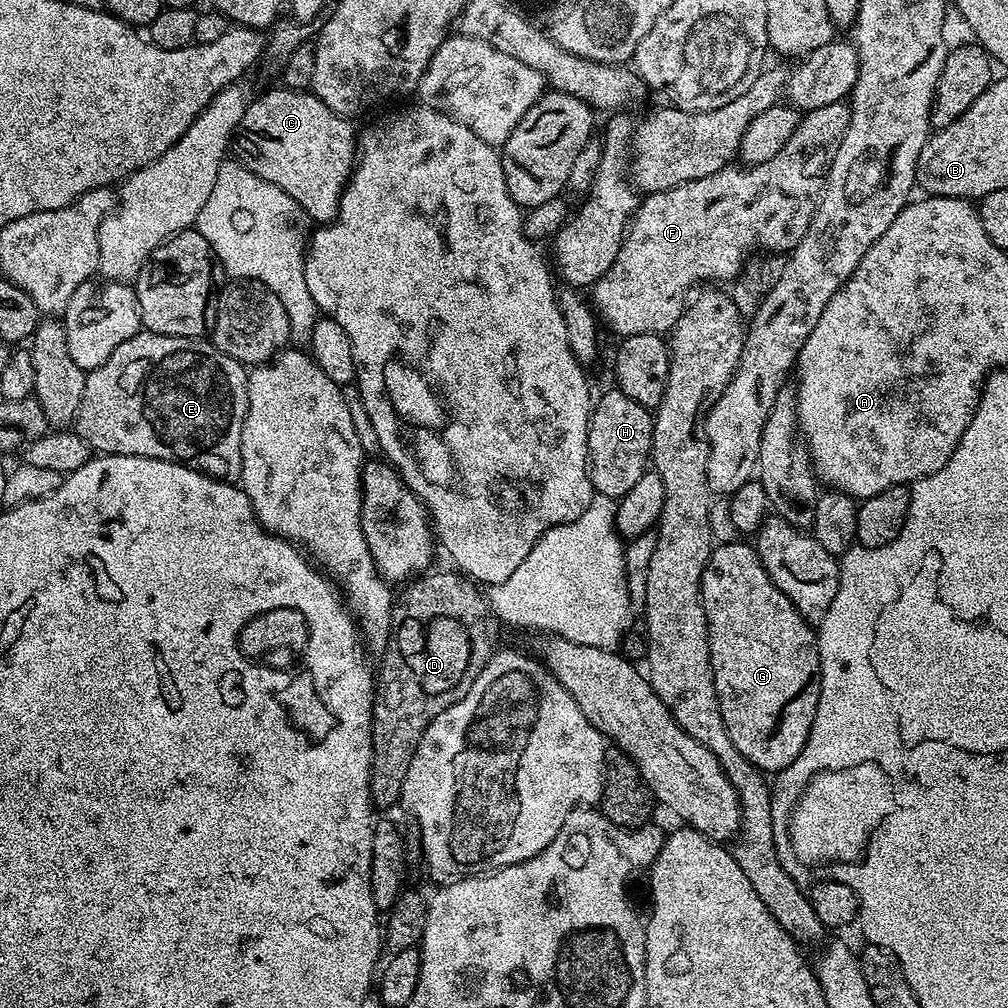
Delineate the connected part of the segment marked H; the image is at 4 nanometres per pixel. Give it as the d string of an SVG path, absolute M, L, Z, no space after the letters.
M615 386L609 387L609 392L604 392L595 397L592 405L592 415L588 418L588 473L590 474L590 482L592 483L593 493L609 498L621 498L628 495L630 490L634 490L635 484L642 478L644 472L649 471L650 457L652 455L652 422L653 413L649 409L643 408L638 402L634 402L634 398L626 398L626 394L622 394L622 390Z

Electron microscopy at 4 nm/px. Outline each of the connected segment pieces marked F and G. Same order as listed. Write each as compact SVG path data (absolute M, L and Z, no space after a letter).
M841 102L838 104L831 104L830 106L818 106L818 110L810 110L809 112L803 113L800 118L800 124L794 130L794 134L790 134L790 142L786 142L786 146L782 146L782 150L778 150L778 154L774 154L774 158L770 158L770 162L762 162L761 164L753 164L751 166L739 166L740 168L736 168L737 166L729 166L723 168L720 173L715 172L714 174L710 174L706 178L702 178L701 180L695 180L694 182L686 182L685 184L679 184L678 186L674 186L670 190L666 190L665 192L653 192L651 194L645 195L643 200L639 203L639 206L636 209L635 216L632 217L632 222L628 226L628 233L624 236L624 241L622 242L622 246L618 252L618 258L614 262L614 266L610 266L610 270L606 270L606 274L602 274L602 278L596 284L592 285L590 289L590 297L591 303L594 305L594 312L597 317L603 323L608 323L610 327L613 328L614 331L617 332L617 337L623 338L625 336L633 336L634 334L654 334L655 336L661 334L671 333L672 327L676 325L678 322L678 318L681 314L684 313L684 309L686 307L686 301L689 299L688 291L691 290L695 284L700 284L703 280L712 280L708 282L720 282L716 280L732 280L735 281L737 277L739 277L740 272L744 269L744 265L746 261L749 259L750 254L748 252L752 252L756 248L756 244L761 244L764 248L769 248L769 253L772 254L788 254L791 253L793 248L798 246L798 242L803 236L806 234L806 230L810 226L810 222L812 221L812 215L816 212L816 205L820 202L820 196L824 193L824 189L826 187L826 173L828 170L828 165L832 162L832 156L836 153L836 148L840 145L840 140L846 134L846 130L848 129L848 123L850 122L850 118L852 117L852 113L850 111L849 105L847 103Z
M740 543L716 544L700 579L700 601L708 619L708 645L712 659L712 677L722 710L722 722L726 722L730 742L734 742L734 746L738 746L742 755L761 772L779 774L784 771L786 766L790 766L790 762L794 762L794 758L798 758L798 754L802 754L802 746L806 746L806 738L814 726L814 714L818 710L818 698L820 697L820 642L817 629L804 620L802 614L798 614L798 610L790 602L790 598L786 598L786 594L782 594L782 590L778 590L778 586L774 586L774 582L770 582L770 574L766 574L755 547L751 543Z

